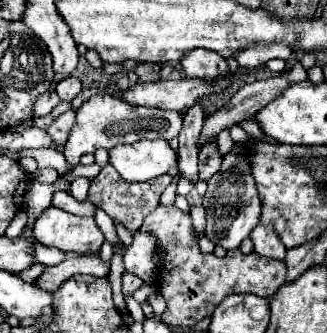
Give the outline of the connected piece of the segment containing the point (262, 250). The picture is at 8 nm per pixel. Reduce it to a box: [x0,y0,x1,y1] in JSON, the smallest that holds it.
[250,224,286,260]

